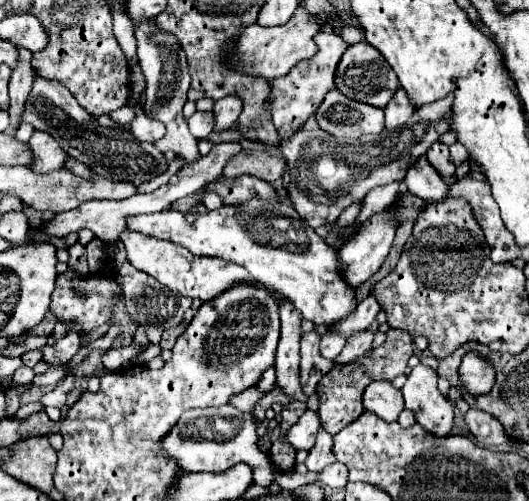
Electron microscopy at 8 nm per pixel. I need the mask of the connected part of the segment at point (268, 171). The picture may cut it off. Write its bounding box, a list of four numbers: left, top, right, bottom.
[224,151,284,183]

